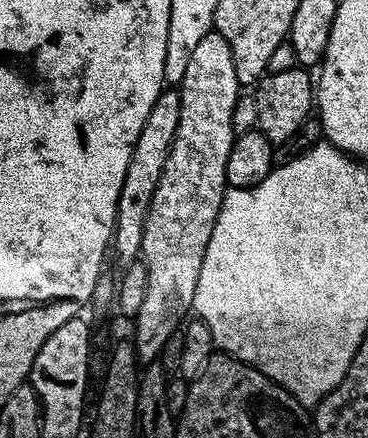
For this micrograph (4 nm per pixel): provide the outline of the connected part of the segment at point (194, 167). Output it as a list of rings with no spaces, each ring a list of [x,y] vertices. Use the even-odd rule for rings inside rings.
[[[213,32],[202,36],[202,41],[194,48],[189,62],[186,63],[186,76],[182,76],[178,89],[180,92],[178,132],[174,132],[170,156],[166,160],[166,168],[162,168],[158,188],[154,188],[154,200],[150,200],[142,232],[140,258],[148,275],[146,300],[142,300],[142,308],[138,308],[134,319],[136,325],[134,345],[136,355],[144,364],[152,364],[159,359],[170,334],[185,325],[189,317],[187,314],[190,314],[194,307],[194,292],[198,292],[198,272],[202,272],[206,244],[210,244],[210,232],[214,232],[214,220],[218,220],[224,191],[228,186],[226,160],[230,160],[230,148],[234,137],[232,113],[234,104],[242,96],[242,87],[234,72],[234,56],[230,56],[230,44],[226,44],[226,40],[222,40],[220,34]]]

